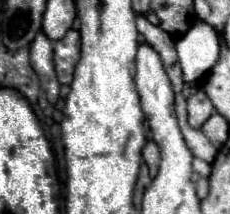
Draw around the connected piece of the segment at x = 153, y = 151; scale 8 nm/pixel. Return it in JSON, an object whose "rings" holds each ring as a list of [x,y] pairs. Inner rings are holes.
{"rings":[[[153,141],[145,143],[145,147],[143,147],[143,161],[147,163],[149,173],[153,175],[157,171],[157,167],[159,167],[159,149],[157,149],[157,145]]]}

